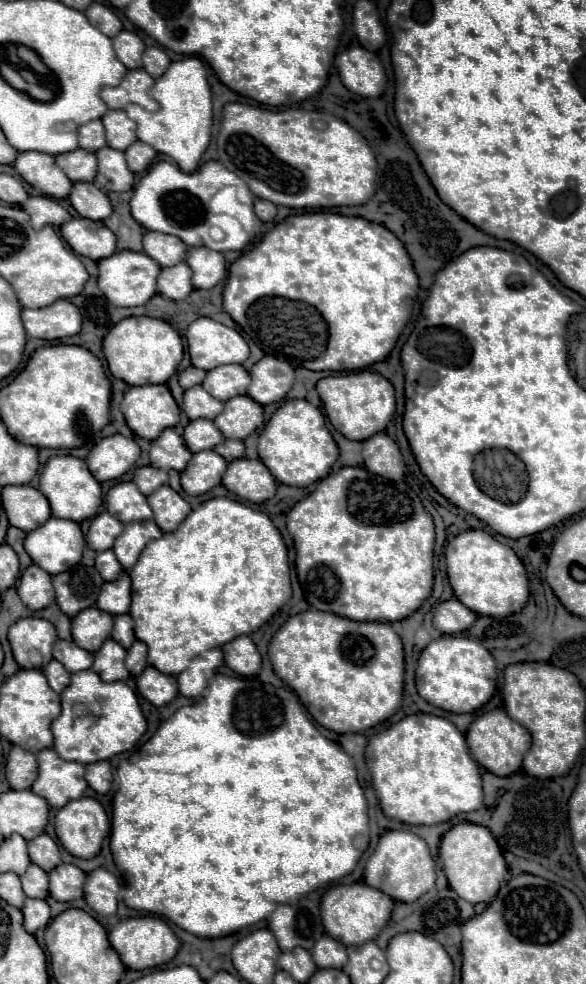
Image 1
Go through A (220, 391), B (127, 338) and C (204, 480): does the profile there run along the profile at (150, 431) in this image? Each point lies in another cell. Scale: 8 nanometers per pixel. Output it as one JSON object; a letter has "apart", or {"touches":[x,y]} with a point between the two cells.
{"A":"apart","B":{"touches":[147,384]},"C":"apart"}

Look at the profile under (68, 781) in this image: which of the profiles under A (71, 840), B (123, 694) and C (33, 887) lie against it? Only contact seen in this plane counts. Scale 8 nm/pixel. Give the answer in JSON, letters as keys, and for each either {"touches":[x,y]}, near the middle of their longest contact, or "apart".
{"A":{"touches":[69,801]},"B":{"touches":[66,759]},"C":"apart"}

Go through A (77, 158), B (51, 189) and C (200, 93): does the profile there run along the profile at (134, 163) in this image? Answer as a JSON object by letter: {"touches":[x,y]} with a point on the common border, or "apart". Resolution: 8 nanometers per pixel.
{"A":"apart","B":"apart","C":{"touches":[148,144]}}

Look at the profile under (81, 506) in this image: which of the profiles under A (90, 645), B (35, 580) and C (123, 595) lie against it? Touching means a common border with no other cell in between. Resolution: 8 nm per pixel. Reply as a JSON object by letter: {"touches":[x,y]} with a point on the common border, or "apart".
{"A":"apart","B":"apart","C":"apart"}

